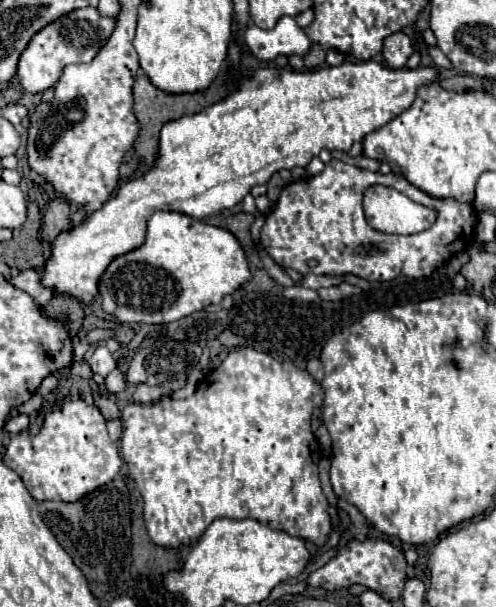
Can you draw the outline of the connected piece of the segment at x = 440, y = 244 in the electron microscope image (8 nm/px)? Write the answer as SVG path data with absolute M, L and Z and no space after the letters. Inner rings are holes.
M332 159L330 163L326 163L322 173L308 177L306 181L294 181L282 189L276 207L266 217L266 223L264 223L262 233L260 233L260 241L266 247L266 251L270 253L270 257L280 267L290 267L290 269L298 271L300 275L308 275L308 273L314 273L314 275L348 275L348 273L352 273L352 275L358 275L358 277L368 279L368 281L390 281L398 275L418 279L418 277L432 275L432 271L438 269L446 259L450 259L458 251L464 251L474 241L474 223L476 223L476 211L468 203L458 203L456 199L434 199L432 195L418 191L418 187L408 183L408 179L402 175L372 173L372 171L366 171L366 169L360 169L354 165L346 165L342 161ZM376 183L394 187L400 193L408 195L412 201L422 203L426 207L434 207L438 211L436 223L430 229L416 233L416 235L408 235L408 237L386 235L386 233L380 233L380 231L368 227L368 223L364 219L364 211L362 211L362 191L366 191L368 187L372 187Z

